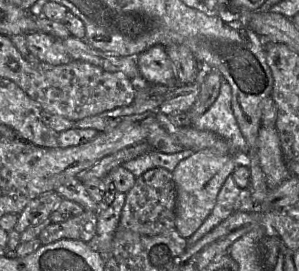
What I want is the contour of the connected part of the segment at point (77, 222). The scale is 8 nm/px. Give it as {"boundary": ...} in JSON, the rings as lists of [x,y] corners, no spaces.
{"boundary":[[[84,210],[61,223],[48,223],[37,239],[41,245],[48,245],[61,239],[79,240],[90,244],[97,229],[98,212]]]}

